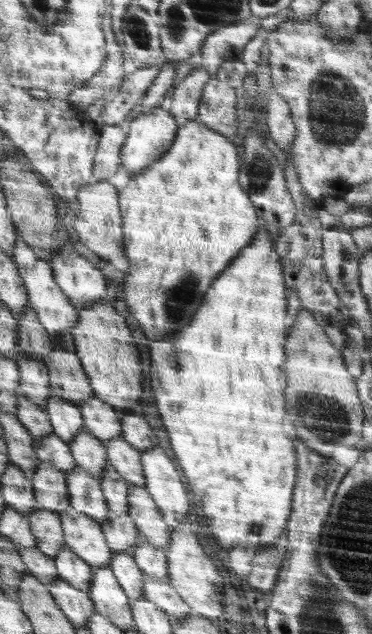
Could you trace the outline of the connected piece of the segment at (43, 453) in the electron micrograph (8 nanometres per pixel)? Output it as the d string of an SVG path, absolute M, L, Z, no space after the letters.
M55 431L42 439L36 438L32 445L41 461L54 464L67 474L70 470L79 467L71 445Z

